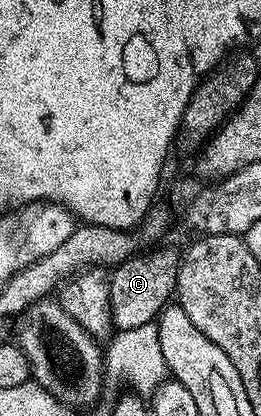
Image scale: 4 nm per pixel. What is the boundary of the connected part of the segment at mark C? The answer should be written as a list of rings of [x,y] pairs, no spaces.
[[[161,248],[145,257],[134,255],[116,265],[109,274],[109,305],[113,315],[113,327],[117,330],[135,330],[135,326],[152,324],[161,315],[161,309],[170,303],[177,291],[177,266],[179,252],[173,248]]]

